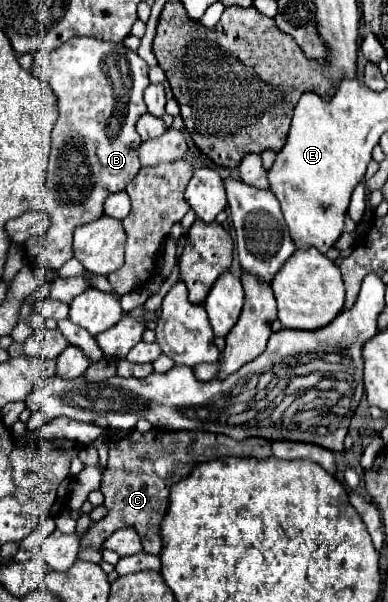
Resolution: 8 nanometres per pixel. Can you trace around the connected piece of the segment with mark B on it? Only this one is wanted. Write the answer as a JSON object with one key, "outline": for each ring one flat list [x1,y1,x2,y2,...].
{"outline":[[77,38,69,40,69,44,63,44,53,52,35,52,33,74,51,84,59,102,59,120,53,128,53,150,47,168,47,186,43,192,43,208,51,216,51,228,45,236,37,238,37,252,33,252,43,268,59,270,67,260,71,260,73,230,81,224,101,218,105,198,113,192,121,192,139,172,141,162,137,158,137,150,143,140,139,138,135,124,147,112,143,102,143,90,149,86,147,70,149,66,145,60,141,60,137,52,125,48,121,42,113,44,93,38]]}

